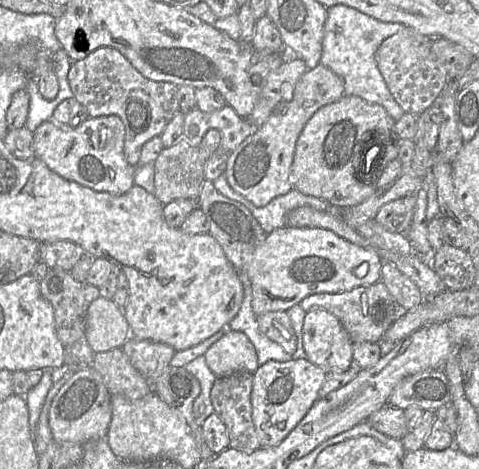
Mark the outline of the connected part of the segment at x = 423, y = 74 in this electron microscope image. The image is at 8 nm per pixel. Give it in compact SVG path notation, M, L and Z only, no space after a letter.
M404 27L385 39L375 53L378 69L395 101L407 113L418 116L437 101L447 83L447 75L431 53L432 39Z

